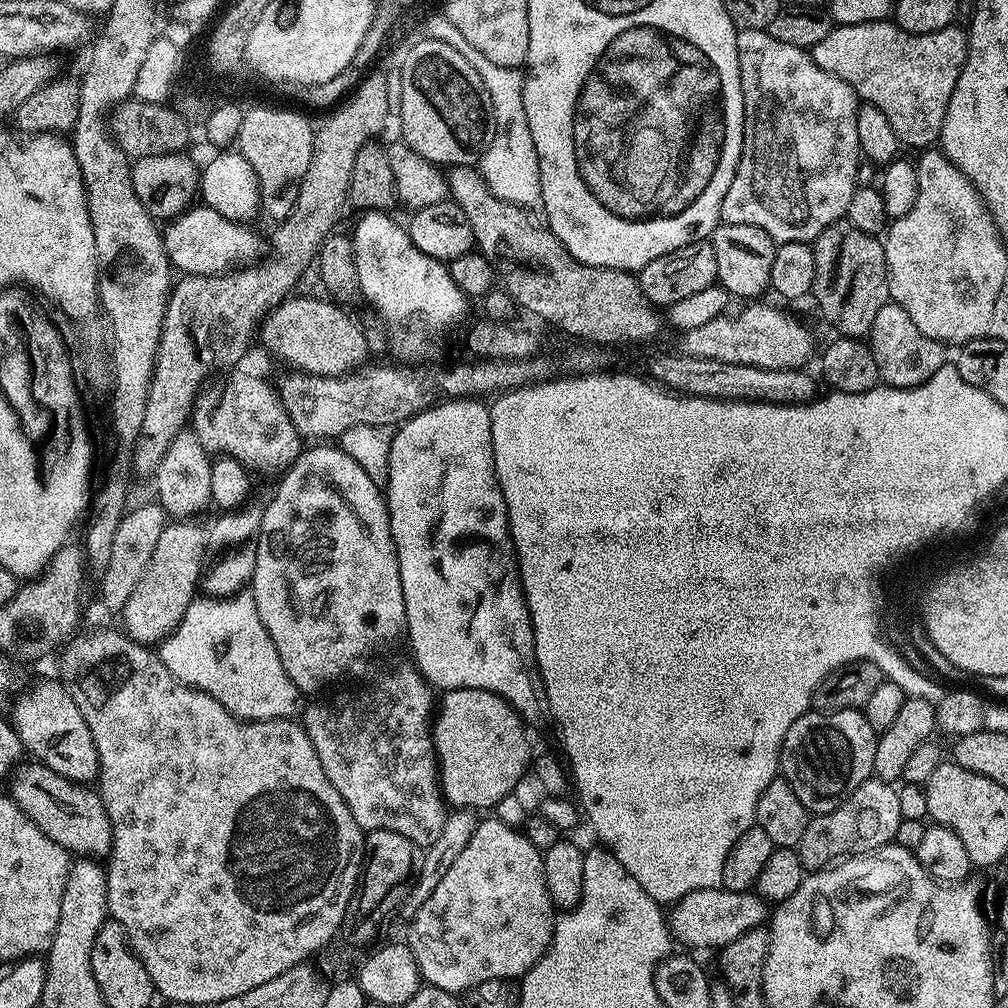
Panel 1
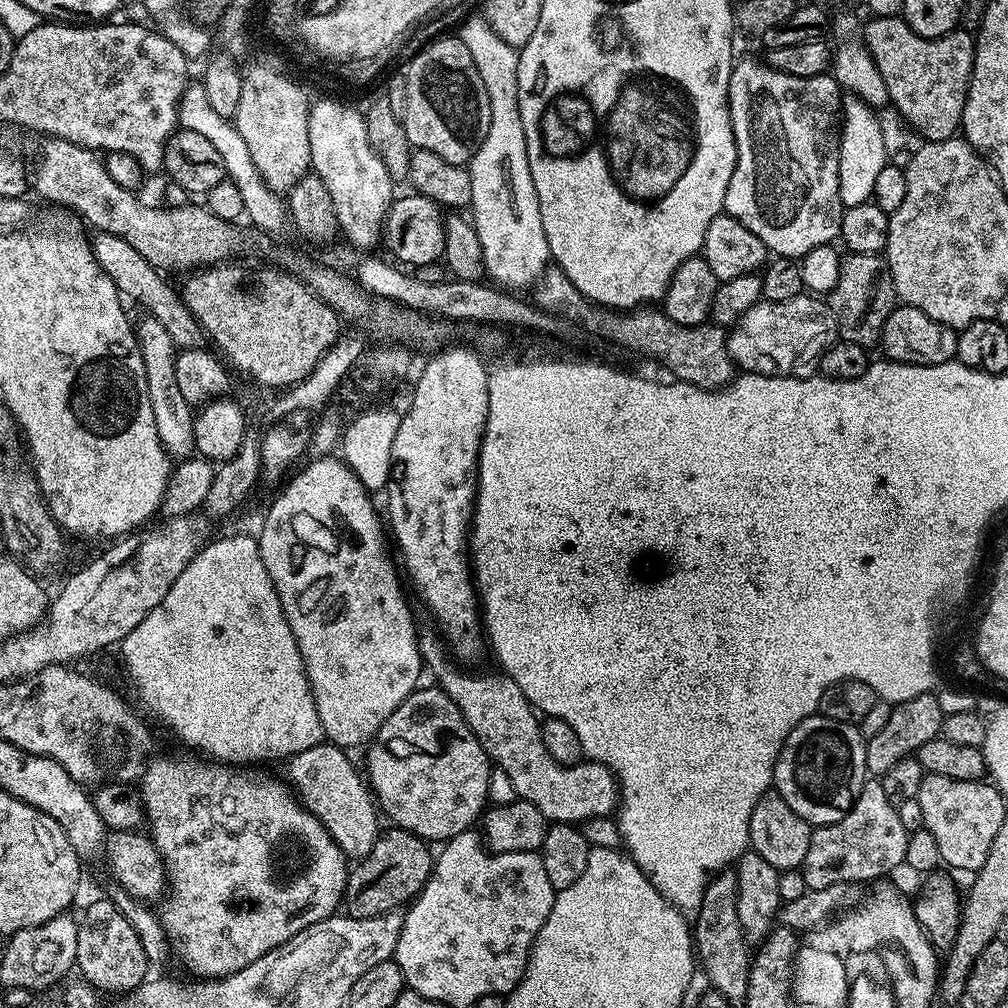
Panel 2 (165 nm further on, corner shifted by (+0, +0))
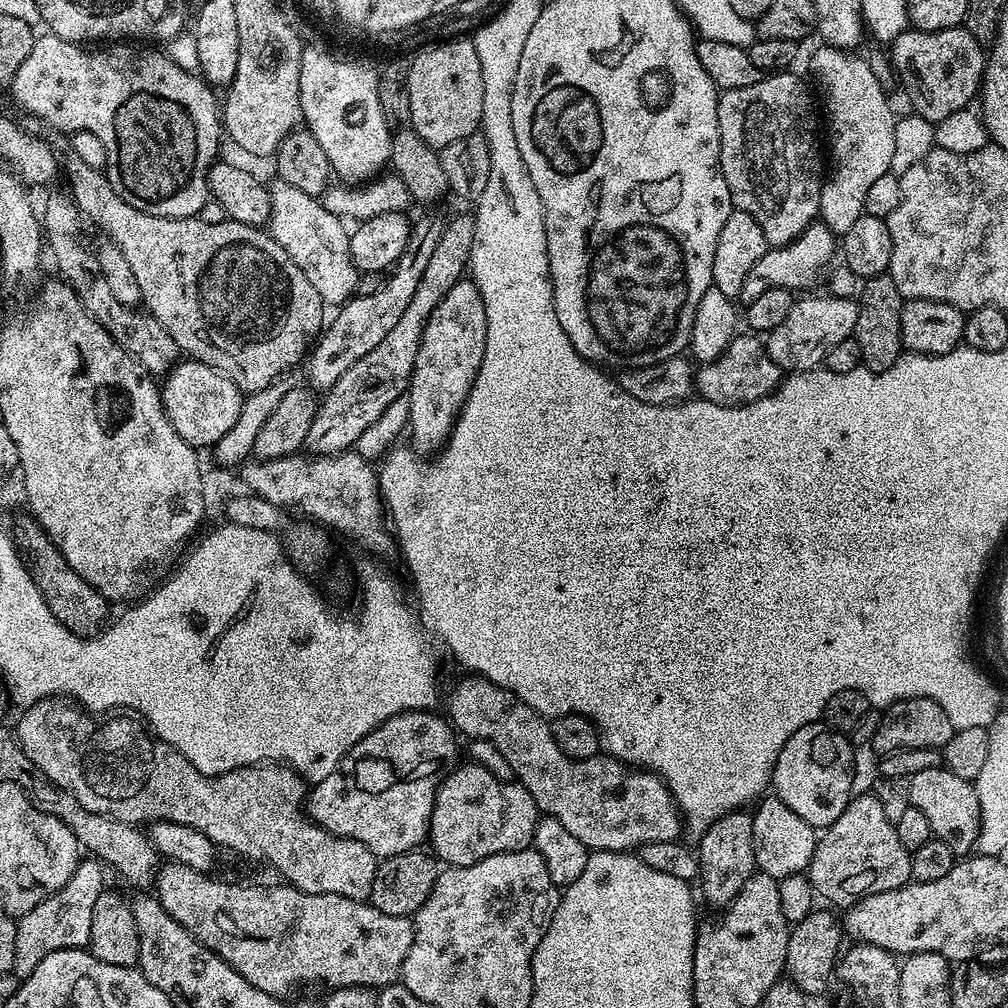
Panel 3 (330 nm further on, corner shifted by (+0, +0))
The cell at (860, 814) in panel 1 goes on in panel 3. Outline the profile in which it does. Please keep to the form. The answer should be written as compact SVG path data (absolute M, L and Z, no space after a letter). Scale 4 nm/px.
M856 794L848 801L840 817L829 828L823 829L808 863L806 875L821 901L829 900L832 904L851 906L870 894L898 890L903 884L909 883L912 880L912 853L898 840L896 826L890 822L890 818L886 818L878 798L871 794Z

